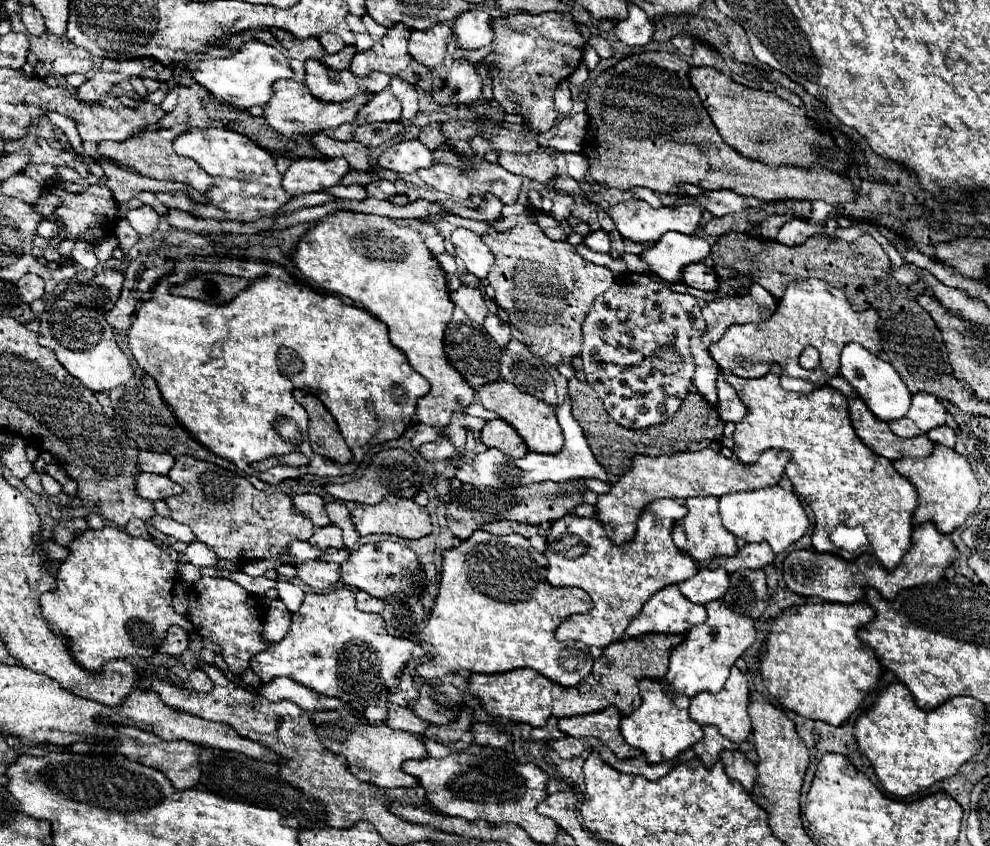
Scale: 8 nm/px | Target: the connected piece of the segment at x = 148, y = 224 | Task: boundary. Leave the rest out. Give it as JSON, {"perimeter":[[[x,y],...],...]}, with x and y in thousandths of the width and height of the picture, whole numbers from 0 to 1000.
{"perimeter":[[[142,242],[142,245],[138,245],[138,247],[128,249],[128,259],[130,259],[132,268],[134,268],[140,278],[144,278],[144,280],[148,280],[151,275],[159,273],[161,254],[159,254],[157,247],[151,245],[151,242]]]}

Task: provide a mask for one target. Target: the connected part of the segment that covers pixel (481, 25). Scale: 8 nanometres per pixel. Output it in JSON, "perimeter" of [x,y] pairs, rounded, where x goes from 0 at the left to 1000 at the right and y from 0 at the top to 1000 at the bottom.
{"perimeter":[[[476,11],[468,18],[464,18],[456,27],[458,37],[458,51],[464,58],[486,58],[490,53],[496,53],[498,39],[496,39],[496,18],[488,11]]]}

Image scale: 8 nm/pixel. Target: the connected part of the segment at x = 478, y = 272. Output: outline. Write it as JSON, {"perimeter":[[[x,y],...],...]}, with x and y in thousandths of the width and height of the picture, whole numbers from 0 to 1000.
{"perimeter":[[[464,268],[456,278],[456,287],[460,290],[460,301],[466,304],[472,320],[478,323],[482,330],[490,330],[500,306],[496,294],[492,294],[492,290],[488,287],[486,278]]]}

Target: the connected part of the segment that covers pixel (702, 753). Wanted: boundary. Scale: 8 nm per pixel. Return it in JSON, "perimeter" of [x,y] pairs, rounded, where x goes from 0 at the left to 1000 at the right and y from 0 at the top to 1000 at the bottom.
{"perimeter":[[[720,857],[710,859],[710,864],[712,864],[712,871],[710,871],[706,878],[700,881],[700,888],[704,890],[704,895],[706,895],[714,907],[722,904],[722,900],[726,897],[726,890],[728,890],[730,885],[744,885],[744,878],[736,876],[734,871],[730,871],[730,869],[726,866],[726,862],[722,862]]]}

